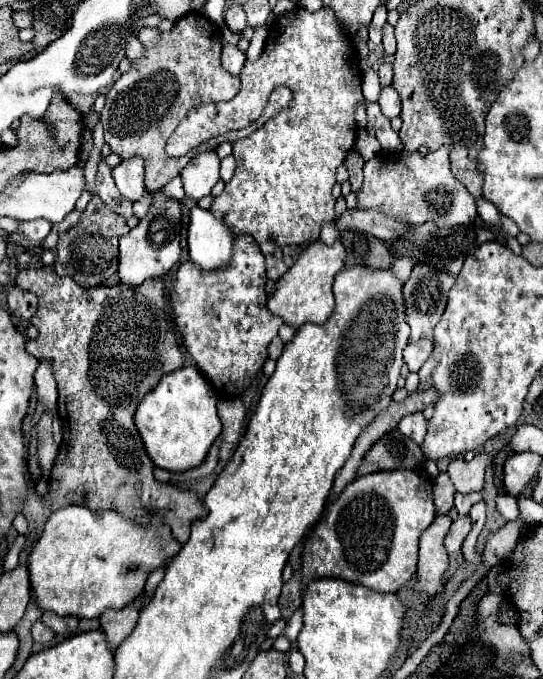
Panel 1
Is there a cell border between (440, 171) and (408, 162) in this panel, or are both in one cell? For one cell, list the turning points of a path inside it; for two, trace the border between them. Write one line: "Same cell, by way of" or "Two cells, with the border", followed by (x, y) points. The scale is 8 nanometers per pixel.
Same cell, by way of (424, 174)

